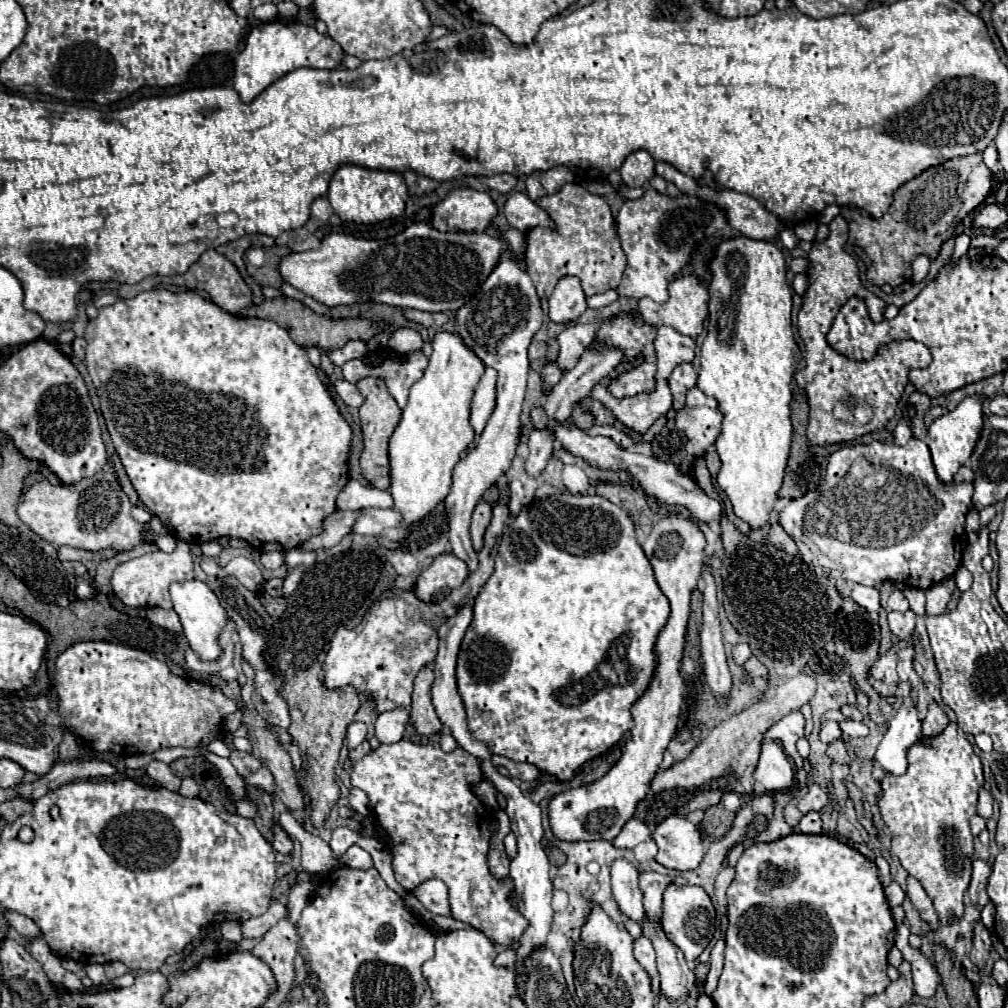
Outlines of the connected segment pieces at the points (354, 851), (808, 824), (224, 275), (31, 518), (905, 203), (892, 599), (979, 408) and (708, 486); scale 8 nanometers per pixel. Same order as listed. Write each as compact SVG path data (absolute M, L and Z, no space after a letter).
M349 847L349 851L339 858L339 862L347 867L353 867L353 869L371 869L373 867L371 855L361 847Z
M807 813L801 817L801 821L793 827L793 831L797 833L821 833L821 819L819 813Z
M205 251L205 253L199 257L199 261L189 267L189 271L187 271L185 275L175 275L175 277L149 277L149 279L145 279L145 281L135 283L135 285L121 285L121 287L119 287L119 295L125 297L125 299L131 299L131 297L135 297L137 293L149 291L149 289L153 289L153 287L159 285L159 283L177 285L177 287L193 289L193 291L207 291L207 293L211 295L211 301L213 301L215 305L219 305L223 311L233 313L233 315L237 315L241 309L245 309L245 307L251 305L251 291L249 291L249 287L245 285L245 281L241 279L237 267L235 267L229 259L225 259L223 255L219 255L217 251Z
M101 471L75 485L53 487L47 479L35 483L17 505L19 519L39 537L55 545L71 545L87 551L115 549L117 553L131 551L143 543L155 543L161 551L171 553L175 547L173 535L155 535L131 517L131 503L121 491L113 471Z
M975 153L929 167L901 185L893 195L893 205L881 219L861 215L857 209L841 207L841 217L845 217L849 225L849 243L863 247L873 261L867 269L867 279L877 287L885 283L897 287L909 281L913 259L925 255L935 261L943 243L953 237L953 229L991 195L993 187L995 173L987 169L981 153Z
M893 591L889 595L889 601L887 601L887 609L889 611L907 611L909 609L909 601L905 599L905 595L901 591Z
M969 395L965 397L953 411L937 417L927 433L927 445L931 449L933 465L943 483L949 483L957 469L961 465L969 463L969 457L973 453L973 445L977 445L977 437L981 437L981 425L983 425L983 395Z
M697 457L695 461L693 461L693 467L691 467L691 471L693 471L693 479L699 483L699 487L709 495L709 497L713 497L722 503L721 498L717 493L715 493L715 489L713 489L713 483L711 483L711 475L709 475L709 471L707 471L707 467L705 467L705 457Z

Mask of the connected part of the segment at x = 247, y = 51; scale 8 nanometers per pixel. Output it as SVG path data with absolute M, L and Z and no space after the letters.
M271 21L257 25L249 37L245 49L239 53L235 61L235 91L239 93L243 103L251 103L263 89L271 83L281 79L283 75L291 73L299 67L313 67L313 69L341 69L343 63L343 49L333 41L329 35L319 33L315 27L305 25L301 21Z

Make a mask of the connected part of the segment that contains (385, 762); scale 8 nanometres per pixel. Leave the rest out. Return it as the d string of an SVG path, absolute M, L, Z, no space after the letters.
M433 735L429 745L415 745L411 741L397 741L393 745L379 745L359 763L353 765L351 785L365 791L373 811L389 837L389 851L393 855L395 879L407 889L413 891L427 879L441 879L449 887L451 917L471 925L481 931L497 947L517 949L521 933L529 927L529 921L521 917L519 909L511 903L513 881L511 877L497 879L487 865L487 853L491 847L491 815L473 795L471 785L479 783L483 773L473 755L457 747L453 753L445 753L439 747L439 735Z

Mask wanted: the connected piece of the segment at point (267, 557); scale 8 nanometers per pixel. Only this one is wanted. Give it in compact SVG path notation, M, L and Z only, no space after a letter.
M269 551L261 555L261 563L265 569L277 569L283 565L283 553L281 551Z

